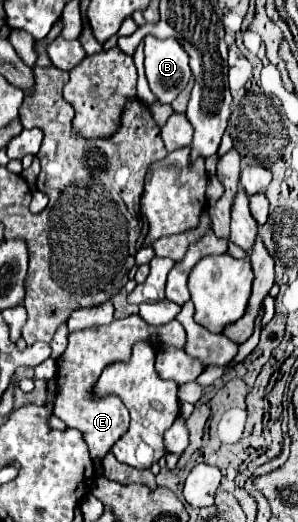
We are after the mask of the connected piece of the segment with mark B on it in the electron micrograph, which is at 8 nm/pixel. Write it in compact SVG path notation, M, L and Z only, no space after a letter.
M150 34L144 38L144 56L150 90L158 102L174 102L178 92L182 92L192 78L192 70L188 66L190 58L176 40L158 40Z

